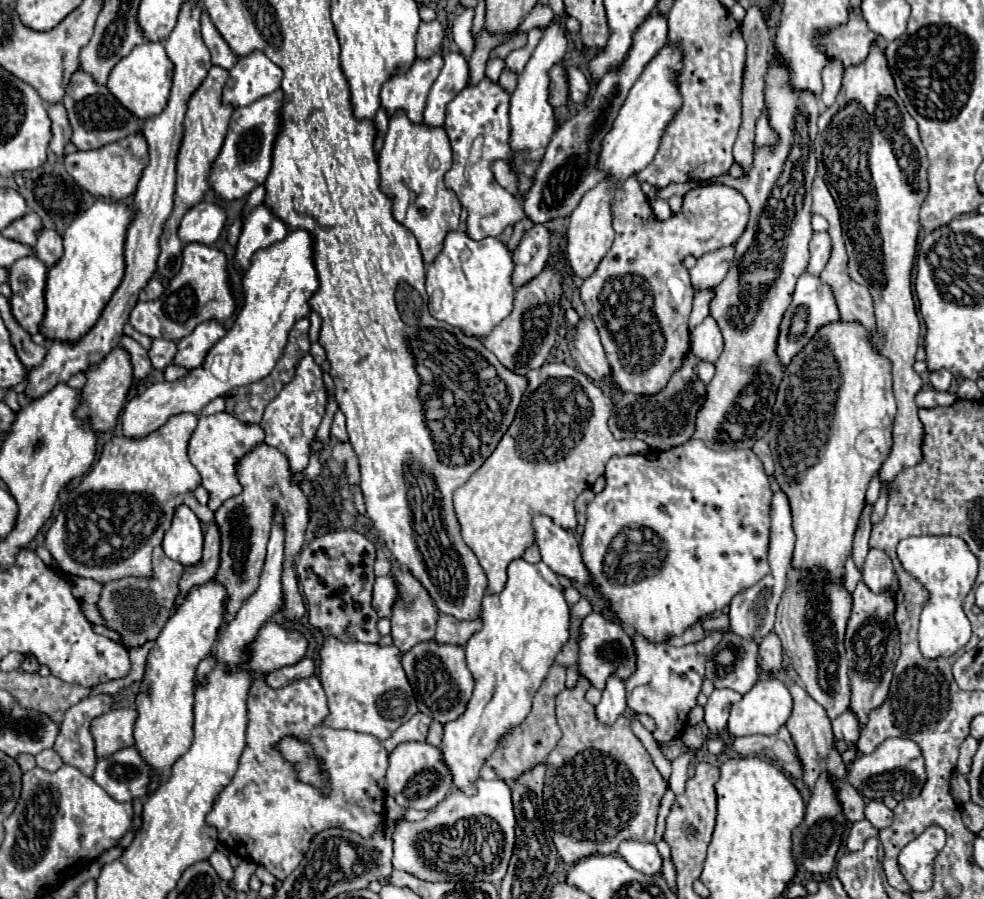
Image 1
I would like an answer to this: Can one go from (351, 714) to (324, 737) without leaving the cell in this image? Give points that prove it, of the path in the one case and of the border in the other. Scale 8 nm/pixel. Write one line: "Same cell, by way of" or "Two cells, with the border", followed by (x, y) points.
Two cells, with the border (316, 674), (327, 696), (329, 714), (322, 722), (325, 727), (355, 730), (364, 734), (371, 734), (378, 740), (384, 741), (419, 711)

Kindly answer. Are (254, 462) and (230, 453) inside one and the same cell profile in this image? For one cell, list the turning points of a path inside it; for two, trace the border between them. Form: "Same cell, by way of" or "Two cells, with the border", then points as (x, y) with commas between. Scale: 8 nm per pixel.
Two cells, with the border (215, 511), (228, 498), (233, 498), (242, 493), (242, 485), (237, 477), (237, 465), (257, 445), (265, 443)

